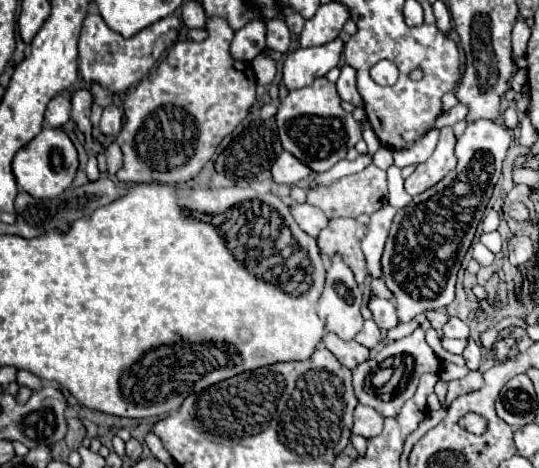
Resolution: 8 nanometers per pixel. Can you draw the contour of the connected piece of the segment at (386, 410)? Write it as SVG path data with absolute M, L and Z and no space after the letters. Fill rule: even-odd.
M416 328L410 336L406 336L406 338L402 338L402 340L396 340L396 342L386 344L386 346L378 352L378 356L374 356L374 358L372 358L372 360L368 360L368 362L362 362L362 364L354 370L354 390L356 390L356 398L358 398L358 402L360 402L360 404L374 408L374 410L376 410L380 416L384 416L384 418L388 418L388 416L396 416L396 414L398 414L398 410L402 408L402 404L404 404L408 398L412 398L412 394L416 392L416 386L418 386L420 376L422 376L424 372L438 372L438 370L440 370L440 360L438 360L438 356L436 356L436 354L434 354L434 350L426 344L426 340L424 340L424 330L422 330L422 328ZM392 356L400 356L400 358L402 358L402 366L400 366L398 370L394 370L392 380L390 380L388 384L384 384L382 388L376 388L376 386L372 384L372 376L376 374L376 370L380 370L380 362L382 362L382 360L386 360L386 358L392 358Z

